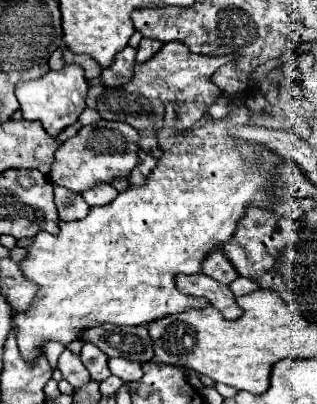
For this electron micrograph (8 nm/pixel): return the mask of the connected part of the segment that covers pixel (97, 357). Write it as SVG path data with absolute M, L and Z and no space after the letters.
M90 342L84 344L80 358L82 358L82 364L88 368L92 380L102 382L102 380L106 380L106 378L110 376L110 370L108 370L108 356L106 356L102 350L98 350L96 346L92 346Z

